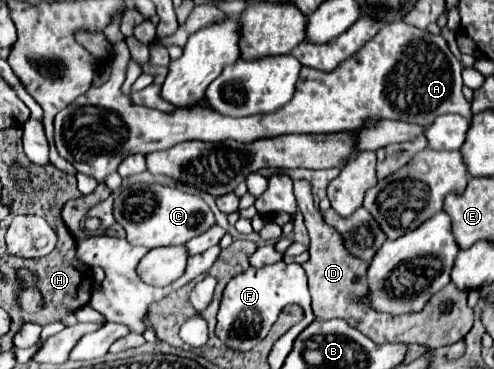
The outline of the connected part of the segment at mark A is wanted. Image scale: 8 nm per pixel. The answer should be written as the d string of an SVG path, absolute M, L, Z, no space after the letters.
M388 23L380 29L380 33L366 43L356 55L340 63L334 71L318 71L302 67L300 79L296 85L294 99L274 113L264 115L250 115L250 117L226 117L218 111L208 107L194 107L194 109L176 109L174 113L160 113L156 109L148 109L142 105L134 105L128 95L122 95L120 87L126 77L126 65L130 59L126 41L118 41L112 47L114 57L110 59L110 79L100 87L90 87L84 95L80 95L74 103L62 109L54 119L54 143L58 153L76 167L76 171L96 177L100 183L104 177L118 169L122 159L130 153L152 153L162 151L166 147L174 147L182 141L200 139L206 143L218 143L224 139L234 139L240 143L248 143L260 137L276 137L286 133L340 133L340 131L356 131L368 119L394 119L416 123L422 127L430 127L436 115L444 113L460 113L462 117L472 117L470 103L462 97L462 65L454 55L448 55L448 45L444 39L422 39L426 31L416 29L406 23Z

